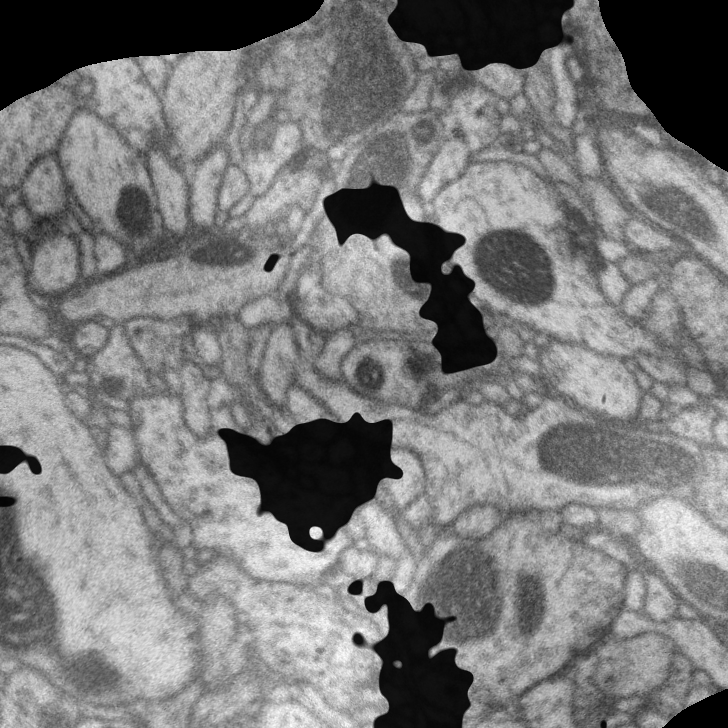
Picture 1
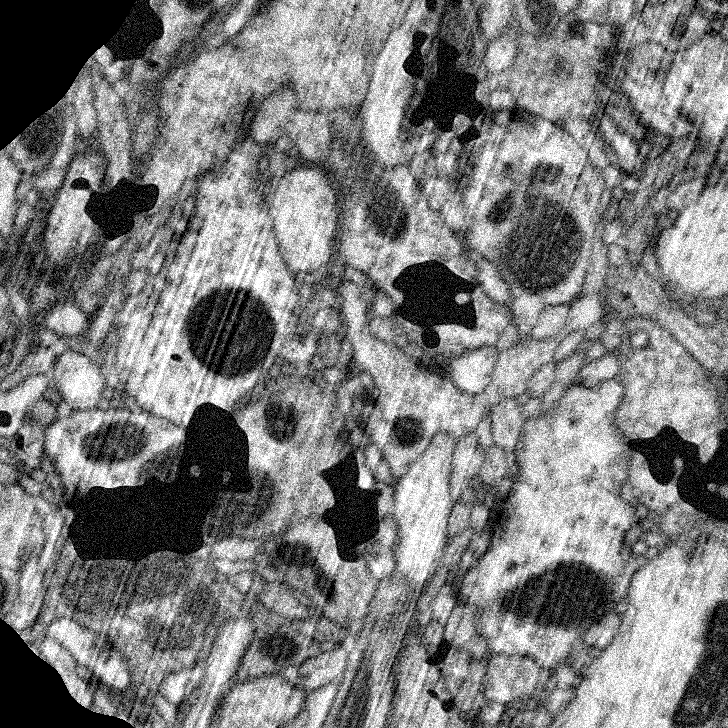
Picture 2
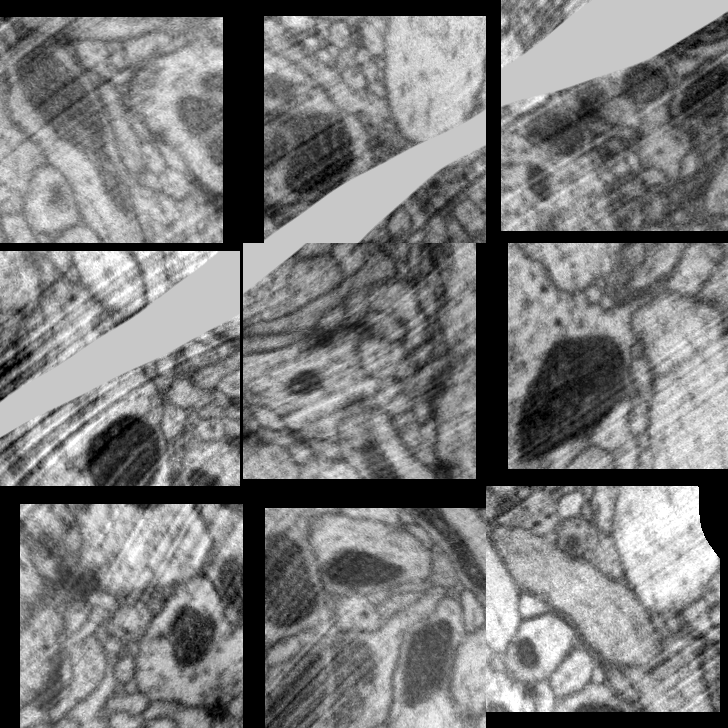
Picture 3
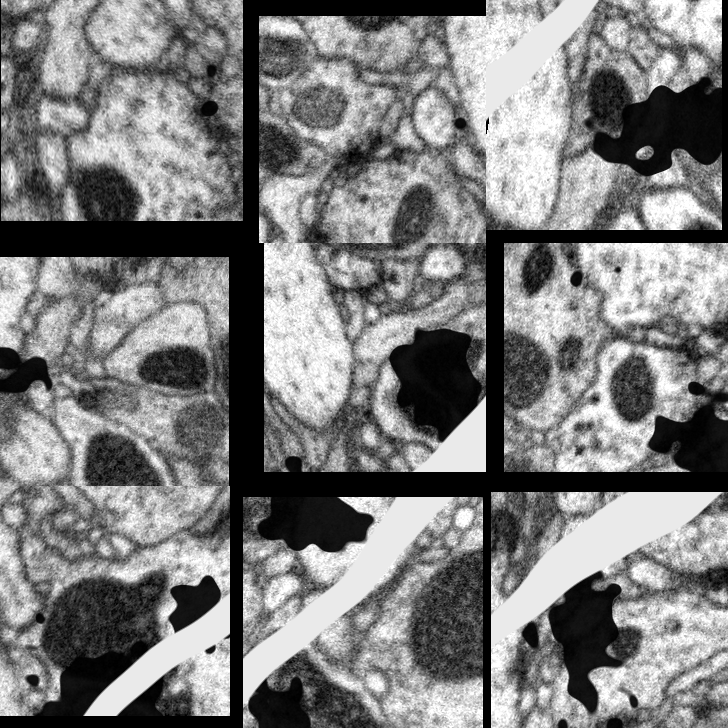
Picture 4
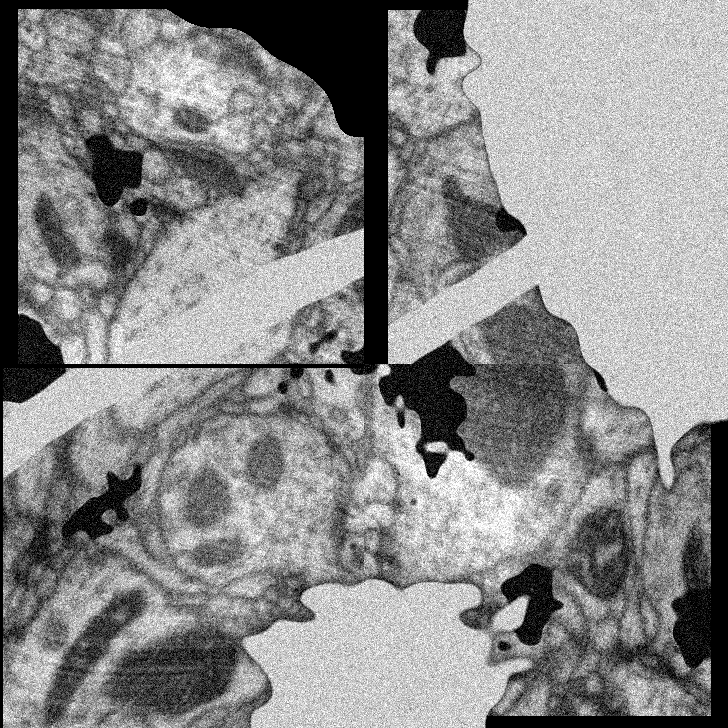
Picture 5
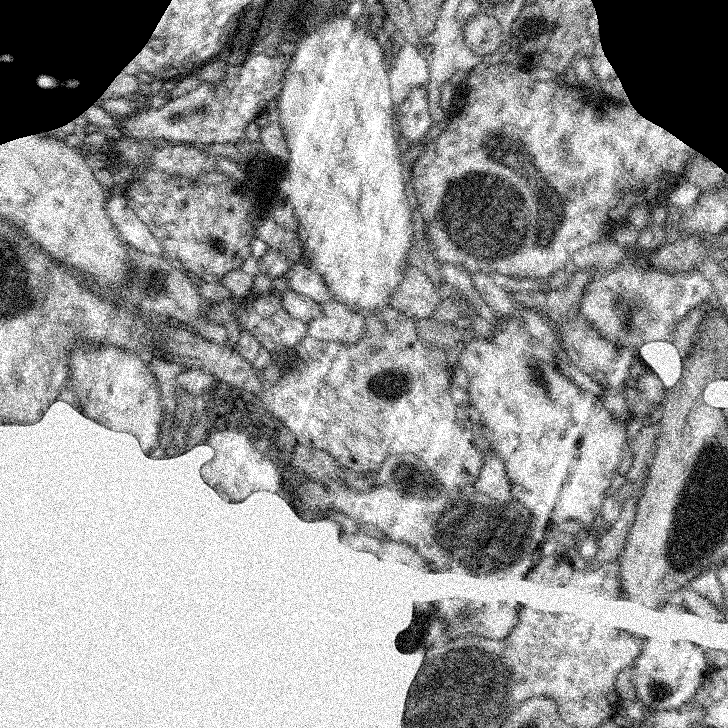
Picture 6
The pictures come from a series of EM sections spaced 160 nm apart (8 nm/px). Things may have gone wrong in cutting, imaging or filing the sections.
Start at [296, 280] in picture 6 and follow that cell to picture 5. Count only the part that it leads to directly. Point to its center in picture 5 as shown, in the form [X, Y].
[72, 351]

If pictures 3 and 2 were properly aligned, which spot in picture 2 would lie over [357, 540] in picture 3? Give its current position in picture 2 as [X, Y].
[313, 541]

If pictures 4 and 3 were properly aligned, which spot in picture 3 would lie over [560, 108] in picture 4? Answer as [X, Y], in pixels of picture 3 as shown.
[626, 559]

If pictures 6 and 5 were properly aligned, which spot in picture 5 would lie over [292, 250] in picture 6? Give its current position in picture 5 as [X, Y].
[88, 311]

